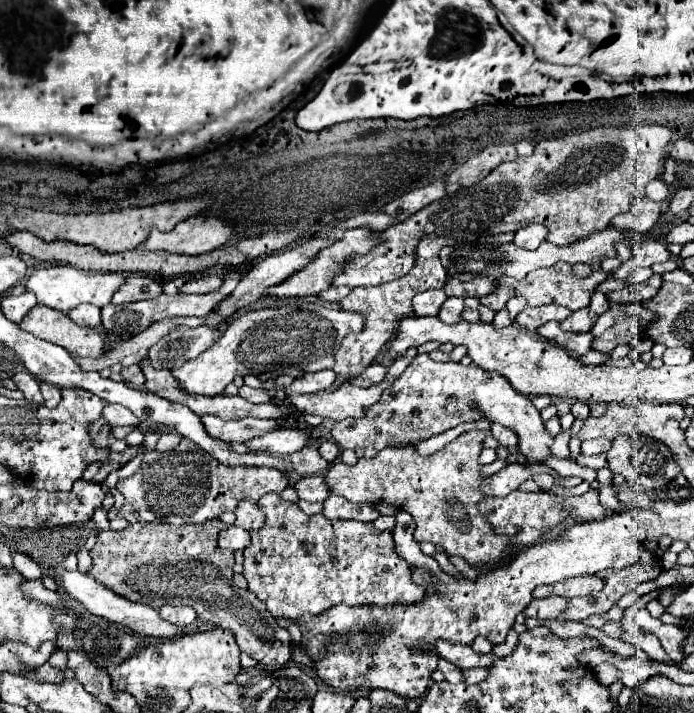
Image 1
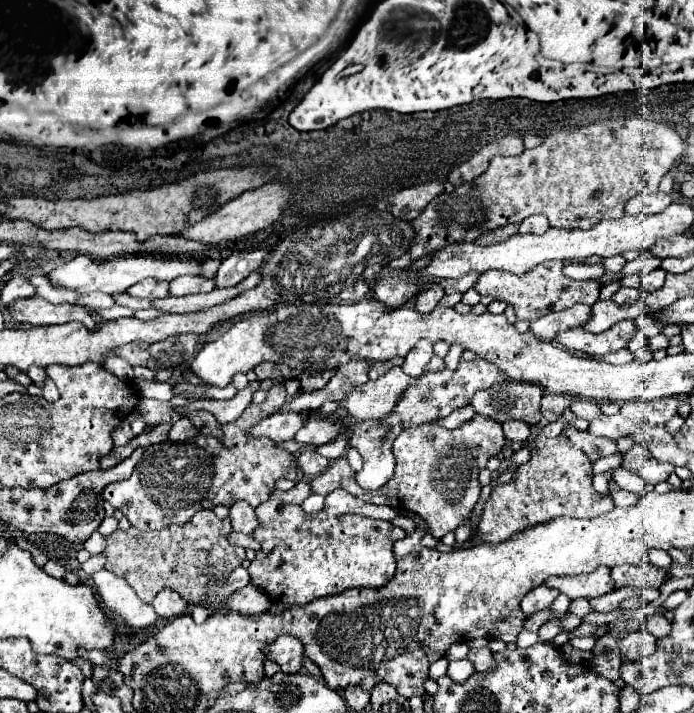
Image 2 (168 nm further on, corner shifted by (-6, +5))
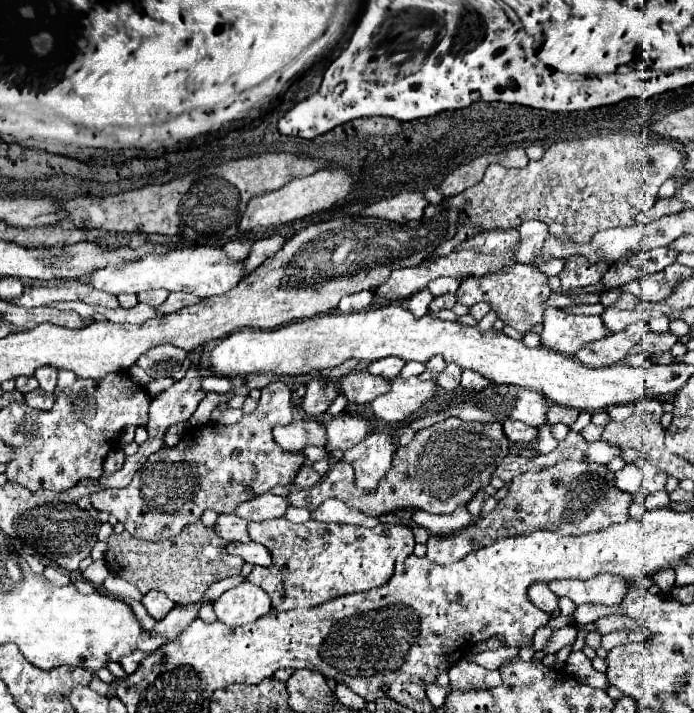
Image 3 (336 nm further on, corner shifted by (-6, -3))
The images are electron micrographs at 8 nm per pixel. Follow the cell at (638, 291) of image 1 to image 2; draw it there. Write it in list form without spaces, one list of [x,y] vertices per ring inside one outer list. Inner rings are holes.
[[[654,269],[652,273],[648,273],[648,275],[642,277],[642,287],[640,287],[640,291],[646,291],[646,293],[656,291],[656,289],[660,289],[660,287],[664,285],[664,281],[666,281],[666,271]]]

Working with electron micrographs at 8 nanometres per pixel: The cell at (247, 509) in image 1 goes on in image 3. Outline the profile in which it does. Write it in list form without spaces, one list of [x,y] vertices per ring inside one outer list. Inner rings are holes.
[[[220,515],[216,525],[214,525],[214,531],[226,539],[226,541],[240,541],[240,543],[248,543],[250,537],[248,537],[248,523],[236,515]]]

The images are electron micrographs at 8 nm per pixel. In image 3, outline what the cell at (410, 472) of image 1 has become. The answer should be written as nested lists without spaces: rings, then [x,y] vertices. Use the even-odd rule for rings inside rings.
[[[448,417],[432,427],[420,429],[406,447],[398,447],[388,473],[380,479],[374,491],[358,489],[354,469],[346,461],[338,461],[328,469],[318,485],[290,491],[286,501],[292,507],[314,511],[320,503],[334,497],[370,517],[380,517],[384,513],[410,507],[428,513],[452,513],[458,505],[470,503],[470,499],[490,483],[496,463],[508,455],[508,449],[510,441],[502,431],[502,423],[478,423]]]

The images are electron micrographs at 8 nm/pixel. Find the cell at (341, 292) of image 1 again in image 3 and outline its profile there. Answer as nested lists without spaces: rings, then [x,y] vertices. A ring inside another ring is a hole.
[[[362,291],[362,293],[356,293],[356,295],[346,295],[346,297],[340,301],[338,309],[340,309],[342,313],[346,313],[346,311],[364,311],[364,309],[370,305],[370,301],[372,301],[372,293]]]

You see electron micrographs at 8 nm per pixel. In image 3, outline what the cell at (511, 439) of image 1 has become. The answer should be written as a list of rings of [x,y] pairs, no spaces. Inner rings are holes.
[[[508,419],[508,421],[504,421],[502,425],[504,425],[504,433],[506,433],[506,437],[508,437],[512,443],[518,443],[518,441],[528,443],[528,441],[536,439],[536,435],[538,435],[538,429],[536,429],[536,427],[530,427],[530,425],[520,423],[520,421],[512,421],[512,419]]]

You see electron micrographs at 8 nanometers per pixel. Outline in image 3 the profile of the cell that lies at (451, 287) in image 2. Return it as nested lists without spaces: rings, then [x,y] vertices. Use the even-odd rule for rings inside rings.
[[[436,279],[428,283],[428,291],[432,295],[444,295],[444,293],[456,293],[460,281],[458,279]]]

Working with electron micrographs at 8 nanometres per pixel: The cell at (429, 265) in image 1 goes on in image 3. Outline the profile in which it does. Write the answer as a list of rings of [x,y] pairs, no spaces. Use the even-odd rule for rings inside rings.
[[[352,371],[342,379],[340,389],[352,403],[370,403],[388,391],[388,381],[384,377],[374,377],[368,371]]]

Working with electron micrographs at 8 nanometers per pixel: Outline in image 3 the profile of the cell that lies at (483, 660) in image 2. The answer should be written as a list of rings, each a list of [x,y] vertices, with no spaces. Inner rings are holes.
[[[468,661],[456,663],[448,671],[448,677],[450,677],[450,687],[458,689],[458,691],[494,689],[502,683],[500,671],[490,671],[490,669],[484,669],[476,663],[468,663]]]

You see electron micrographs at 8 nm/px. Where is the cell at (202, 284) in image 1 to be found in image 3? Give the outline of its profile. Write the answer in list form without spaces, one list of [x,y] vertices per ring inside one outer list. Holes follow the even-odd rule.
[[[170,293],[170,297],[162,305],[156,307],[156,311],[158,313],[174,313],[182,307],[188,307],[188,305],[196,303],[196,301],[198,301],[198,297],[192,297],[188,293]]]

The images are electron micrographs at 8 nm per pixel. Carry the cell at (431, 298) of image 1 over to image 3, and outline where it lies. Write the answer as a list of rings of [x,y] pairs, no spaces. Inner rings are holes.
[[[422,289],[418,293],[414,293],[412,297],[408,297],[408,309],[416,315],[416,317],[424,317],[428,313],[428,303],[432,301],[432,293],[428,293],[428,289]]]

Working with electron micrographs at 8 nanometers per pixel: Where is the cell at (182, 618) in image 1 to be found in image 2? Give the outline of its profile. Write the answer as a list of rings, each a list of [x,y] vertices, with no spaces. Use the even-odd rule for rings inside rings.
[[[170,589],[160,591],[156,595],[156,599],[152,601],[152,607],[162,619],[176,619],[188,611],[188,603],[178,593],[174,593]]]

